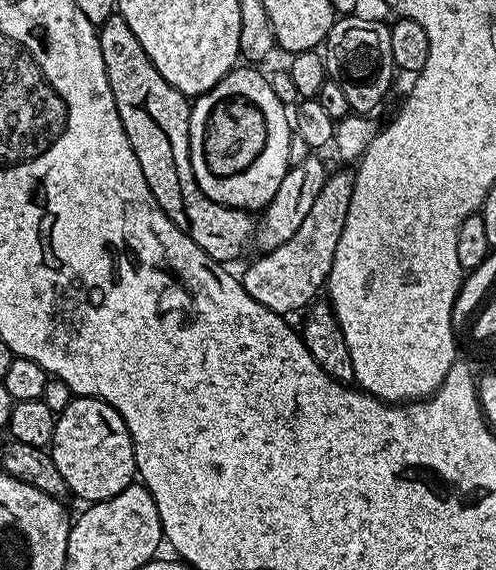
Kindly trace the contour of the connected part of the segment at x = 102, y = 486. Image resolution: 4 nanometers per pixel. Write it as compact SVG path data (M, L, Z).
M75 397L71 404L58 412L51 446L53 465L65 477L65 485L72 496L90 505L117 497L136 478L135 446L129 429L117 409L98 397Z

